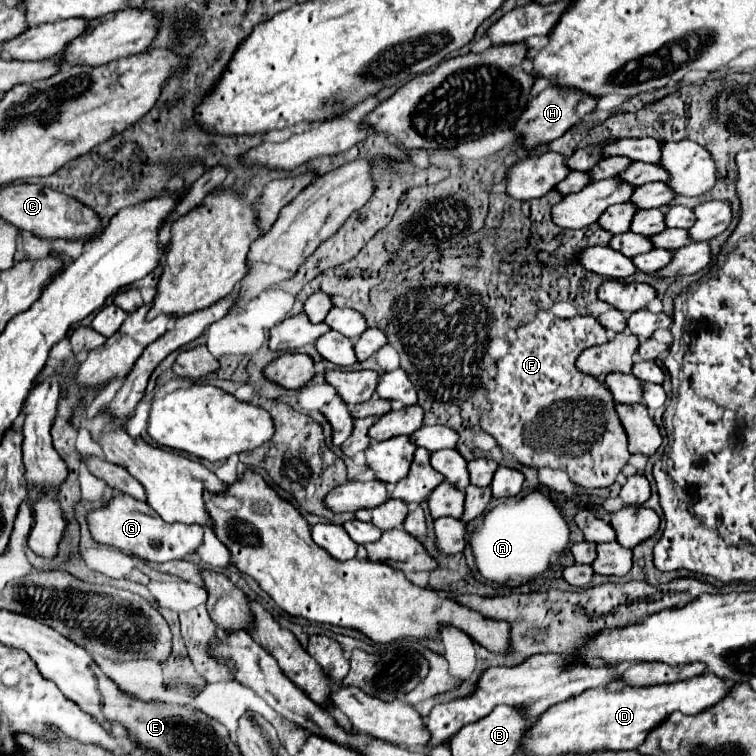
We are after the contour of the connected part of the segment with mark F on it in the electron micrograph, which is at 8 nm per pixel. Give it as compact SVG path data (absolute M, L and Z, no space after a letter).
M551 310L537 312L533 322L517 328L517 338L511 342L509 354L497 360L497 374L493 378L495 388L487 394L491 410L487 414L481 414L481 428L497 440L503 452L511 454L523 466L549 466L567 470L569 478L583 488L611 486L631 456L627 450L627 436L623 434L619 416L615 416L615 402L611 400L611 392L607 392L607 388L597 378L583 376L575 368L575 360L585 348L605 342L607 330L603 330L601 324L591 316L561 320Z

